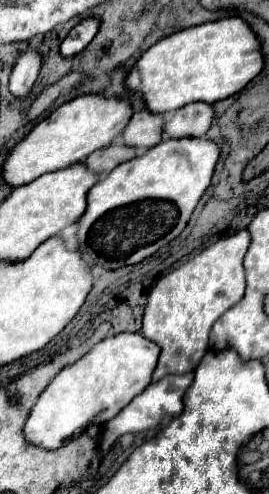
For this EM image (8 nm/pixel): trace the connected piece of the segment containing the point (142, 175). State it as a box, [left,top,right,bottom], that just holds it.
[78,137,220,269]

